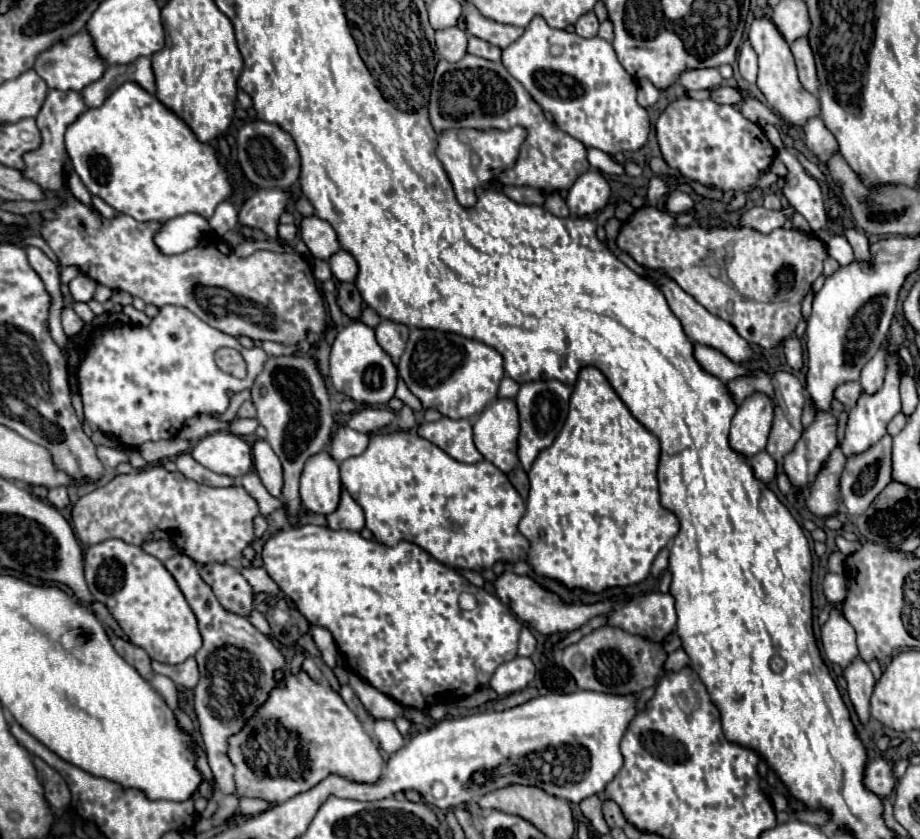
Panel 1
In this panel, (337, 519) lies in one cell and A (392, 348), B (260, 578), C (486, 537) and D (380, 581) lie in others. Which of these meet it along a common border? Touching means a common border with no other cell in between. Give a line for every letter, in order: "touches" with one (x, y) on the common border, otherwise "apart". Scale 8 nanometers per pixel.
A: apart
B: apart
C: touches (356, 503)
D: touches (342, 529)

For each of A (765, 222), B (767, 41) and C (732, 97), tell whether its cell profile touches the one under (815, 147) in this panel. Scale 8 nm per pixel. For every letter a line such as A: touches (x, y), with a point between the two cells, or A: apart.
A: apart
B: touches (808, 120)
C: apart

